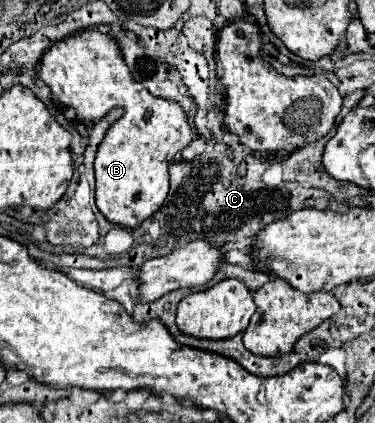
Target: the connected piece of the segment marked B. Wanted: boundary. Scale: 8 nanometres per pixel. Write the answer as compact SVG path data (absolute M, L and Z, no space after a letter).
M94 28L78 30L52 44L42 56L40 78L64 106L74 110L78 106L78 116L86 122L100 120L116 106L126 110L124 116L108 128L106 138L98 146L94 198L106 220L124 228L140 226L162 206L168 194L168 160L194 138L194 130L182 106L168 98L156 98L138 84L124 62L118 42Z

